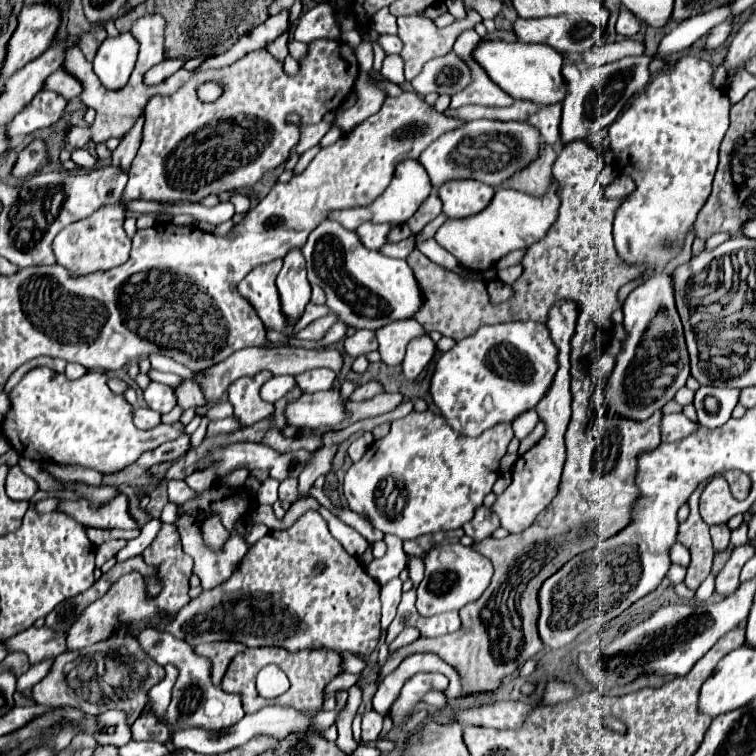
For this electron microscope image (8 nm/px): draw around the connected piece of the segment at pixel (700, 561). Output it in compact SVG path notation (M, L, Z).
M705 482L699 484L697 490L691 494L691 498L689 498L691 514L683 524L679 524L679 534L677 534L677 542L687 546L691 552L691 564L687 568L685 584L693 590L699 588L699 584L709 576L711 564L713 564L713 546L711 546L709 526L701 520L699 508L697 508L701 488L705 488Z

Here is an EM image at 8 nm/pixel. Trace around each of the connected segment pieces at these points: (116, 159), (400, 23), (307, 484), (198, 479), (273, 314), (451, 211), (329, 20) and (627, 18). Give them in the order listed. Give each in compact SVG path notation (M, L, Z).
M139 116L139 120L133 124L131 132L121 138L121 144L111 154L111 164L117 164L119 168L123 168L123 172L129 170L129 166L137 154L137 148L141 144L141 130L143 130L143 116Z
M467 12L467 18L465 18L465 20L457 20L455 24L451 24L451 26L447 26L447 28L437 28L437 26L433 24L433 20L425 18L423 14L399 16L399 18L397 18L397 28L399 28L399 30L397 30L397 36L399 36L399 40L403 42L403 50L401 50L399 56L401 56L403 62L405 62L405 78L415 78L415 76L421 72L421 68L423 68L425 62L429 62L429 60L433 60L433 58L439 58L439 56L445 56L447 52L451 52L451 48L453 48L457 36L459 36L461 32L465 32L465 30L475 28L475 24L479 24L479 22L481 22L481 16L479 16L477 12Z
M339 444L321 446L319 450L315 450L315 454L309 458L309 462L305 464L303 472L299 474L299 488L301 488L301 492L307 492L319 476L327 476L331 472L333 456L335 456L337 448L339 448Z
M203 470L203 472L193 472L191 476L185 478L185 482L189 484L189 488L193 488L195 492L201 492L205 488L209 488L211 482L215 482L215 472L211 470Z
M282 259L274 260L251 270L239 282L241 296L251 302L263 324L273 330L281 330L281 324L285 320L285 316L281 318L281 300L277 296L277 286L275 286L277 272L282 266Z
M451 180L451 184L443 184L437 194L443 202L443 214L447 218L467 218L489 206L495 188L477 184L477 180Z
M329 2L317 4L307 14L303 14L293 30L293 38L305 44L317 38L339 40L339 34L341 34L339 16L337 16L337 10Z
M621 10L619 12L619 20L617 20L617 34L625 36L625 38L631 38L639 32L639 20L629 12L629 10Z

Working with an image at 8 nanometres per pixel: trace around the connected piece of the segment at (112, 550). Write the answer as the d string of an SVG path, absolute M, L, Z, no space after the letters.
M111 540L109 544L99 546L99 548L97 548L97 554L95 554L95 556L97 556L97 558L95 558L95 566L101 568L101 566L103 566L109 558L113 558L125 544L127 544L125 540Z

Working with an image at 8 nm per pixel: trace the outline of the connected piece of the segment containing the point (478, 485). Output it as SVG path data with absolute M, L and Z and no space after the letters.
M411 412L409 416L395 420L391 424L391 432L373 442L373 446L363 454L363 458L353 464L343 478L343 496L347 500L347 508L355 514L363 514L373 528L383 534L393 534L397 538L415 540L423 534L457 530L465 522L469 522L475 510L483 504L483 498L491 492L495 480L499 478L499 462L507 452L507 446L513 438L511 424L497 424L497 428L481 434L479 438L465 440L465 436L457 436L445 418L425 412Z

